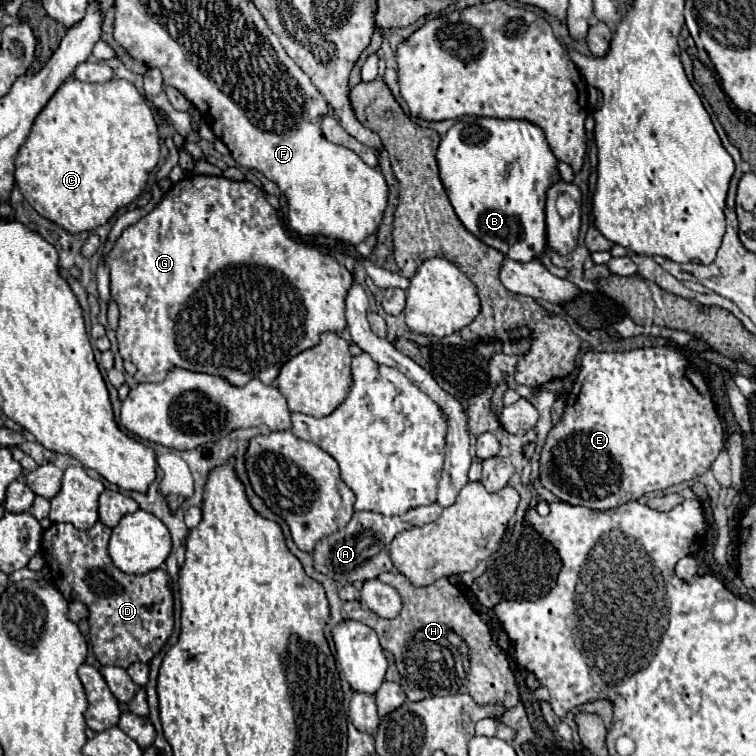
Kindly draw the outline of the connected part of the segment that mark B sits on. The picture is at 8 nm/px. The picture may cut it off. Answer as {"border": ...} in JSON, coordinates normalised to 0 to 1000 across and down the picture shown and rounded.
{"border":[[[614,156],[585,183],[577,212],[608,294],[630,315],[680,347],[701,347],[722,333],[722,257],[743,235],[714,167],[698,159]]]}

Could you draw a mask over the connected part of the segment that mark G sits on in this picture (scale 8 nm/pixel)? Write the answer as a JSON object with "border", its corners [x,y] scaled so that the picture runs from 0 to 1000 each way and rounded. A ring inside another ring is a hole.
{"border":[[[249,233],[230,243],[214,262],[214,267],[188,286],[180,296],[169,299],[159,315],[153,317],[151,328],[143,336],[146,347],[146,384],[148,394],[153,397],[159,407],[159,431],[153,437],[156,444],[156,460],[159,471],[164,476],[175,476],[183,487],[180,492],[180,505],[214,505],[222,495],[225,487],[246,487],[246,489],[262,489],[272,495],[286,495],[299,500],[310,511],[323,511],[325,505],[341,500],[349,508],[360,508],[373,487],[386,471],[413,460],[421,455],[426,439],[452,439],[458,434],[458,421],[455,421],[455,392],[466,376],[466,365],[460,360],[460,368],[455,370],[455,354],[434,336],[421,333],[413,325],[405,325],[399,320],[392,320],[389,315],[381,312],[376,304],[365,278],[357,272],[352,265],[352,257],[331,238],[302,238],[296,233]]]}

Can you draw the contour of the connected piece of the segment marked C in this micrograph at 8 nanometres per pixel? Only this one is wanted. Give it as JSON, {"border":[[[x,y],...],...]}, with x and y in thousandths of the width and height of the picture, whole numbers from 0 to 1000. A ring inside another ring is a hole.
{"border":[[[90,103],[61,143],[50,151],[37,185],[21,204],[19,238],[34,267],[61,291],[82,299],[93,310],[106,310],[140,296],[159,275],[169,272],[193,246],[196,230],[212,209],[212,183],[201,143],[169,106],[114,111]]]}

